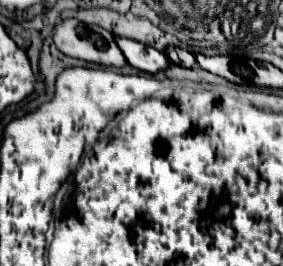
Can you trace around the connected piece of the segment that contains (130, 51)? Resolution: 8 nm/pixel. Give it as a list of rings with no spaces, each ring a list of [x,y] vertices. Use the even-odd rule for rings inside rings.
[[[116,37],[126,61],[146,73],[160,73],[166,71],[170,67],[170,61],[166,59],[166,55],[162,55],[160,51],[156,51],[154,47],[148,47],[140,41],[132,41],[132,39],[122,39]]]

